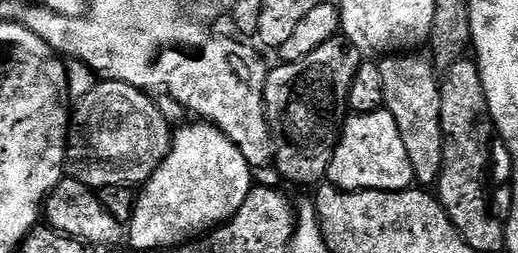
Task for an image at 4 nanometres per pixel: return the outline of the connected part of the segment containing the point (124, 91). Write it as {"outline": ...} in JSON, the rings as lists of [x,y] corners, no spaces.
{"outline":[[[97,81],[90,96],[79,99],[70,118],[66,147],[67,177],[99,191],[107,186],[143,187],[166,160],[173,127],[145,91],[130,84]]]}

